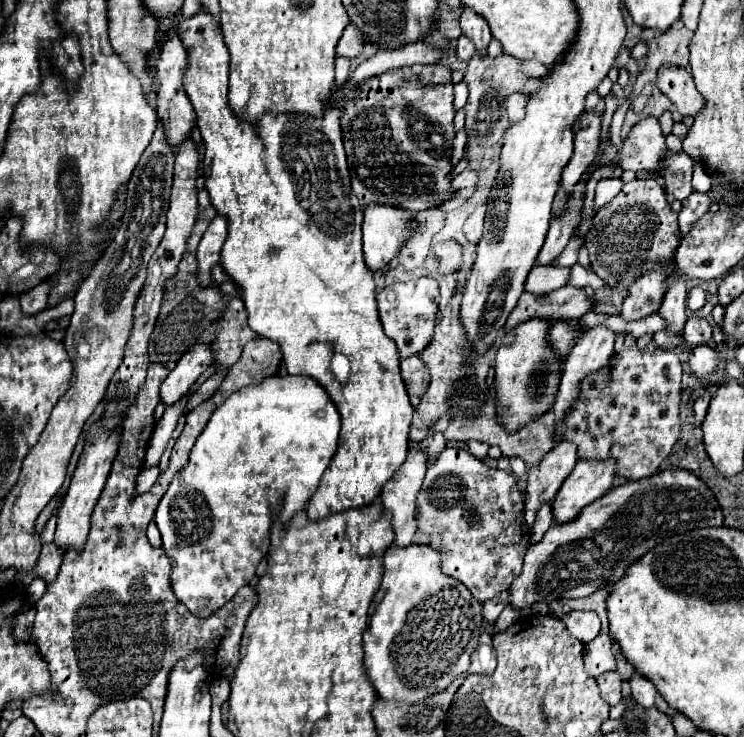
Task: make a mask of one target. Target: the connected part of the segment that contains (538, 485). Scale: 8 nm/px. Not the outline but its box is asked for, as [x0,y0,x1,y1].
[525,442,577,526]

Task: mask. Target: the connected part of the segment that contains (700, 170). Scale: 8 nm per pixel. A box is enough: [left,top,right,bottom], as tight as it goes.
[693,164,711,192]

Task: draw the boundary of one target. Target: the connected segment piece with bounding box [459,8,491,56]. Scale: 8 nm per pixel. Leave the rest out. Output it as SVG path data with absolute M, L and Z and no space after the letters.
M463 8L463 14L461 14L461 30L463 34L475 42L477 46L477 54L479 56L485 56L487 54L487 46L491 42L491 32L487 28L487 22L477 14L477 12L471 12L471 8Z

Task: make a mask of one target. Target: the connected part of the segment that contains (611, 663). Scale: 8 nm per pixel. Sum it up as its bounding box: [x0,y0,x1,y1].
[585,634,617,676]

